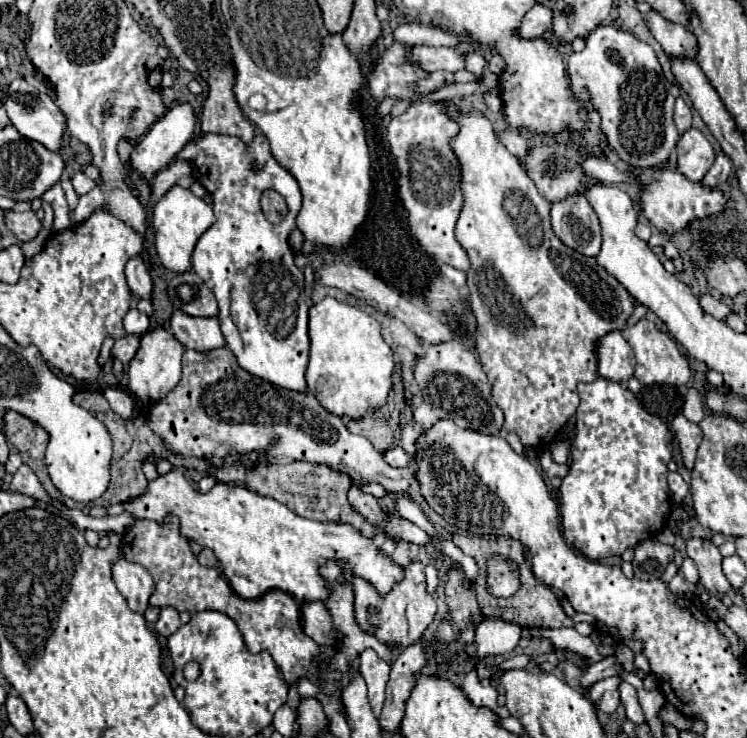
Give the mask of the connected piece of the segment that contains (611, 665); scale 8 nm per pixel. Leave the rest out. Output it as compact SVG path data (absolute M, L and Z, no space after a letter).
M611 655L611 657L603 657L601 661L593 663L581 677L581 685L583 687L591 687L593 683L605 679L605 677L613 677L615 673L619 673L623 669L621 663L617 663L617 657Z

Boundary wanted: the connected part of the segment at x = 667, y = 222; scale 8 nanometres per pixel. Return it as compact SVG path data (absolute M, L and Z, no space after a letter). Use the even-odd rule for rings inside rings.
M665 165L665 167L633 167L629 169L629 175L637 181L639 185L639 207L641 213L655 225L659 231L665 235L679 233L689 227L695 219L705 219L711 215L717 215L725 211L729 197L719 191L705 187L701 183L691 183L687 181L675 165Z

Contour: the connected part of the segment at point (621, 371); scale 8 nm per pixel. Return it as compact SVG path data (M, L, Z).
M609 331L597 341L597 371L601 377L623 383L633 377L633 349L621 331Z

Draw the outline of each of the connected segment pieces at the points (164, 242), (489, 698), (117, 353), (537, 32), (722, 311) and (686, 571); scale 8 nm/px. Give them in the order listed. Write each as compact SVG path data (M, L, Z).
M171 187L167 195L153 209L153 231L155 247L161 259L161 265L171 273L185 273L191 269L191 253L197 239L215 223L213 209L203 199L195 197L189 189Z
M473 669L471 673L467 673L467 677L465 677L465 681L463 681L461 687L463 687L465 695L467 695L475 705L485 705L485 707L493 709L501 718L510 716L506 706L499 707L497 705L497 691L495 691L495 687L483 685L483 683L479 681L475 669Z
M125 335L125 337L115 341L115 345L111 349L111 357L119 359L123 365L127 365L133 359L133 355L137 353L137 349L139 349L139 337L137 335Z
M535 3L535 7L529 9L527 15L523 17L519 33L523 37L541 37L551 31L551 25L553 25L553 11L543 3Z
M705 293L705 295L701 295L699 297L699 303L701 303L701 309L705 311L705 313L709 313L709 315L713 315L715 319L725 319L725 315L731 311L727 305L723 305L719 299L715 299L713 295L709 295L709 293Z
M685 559L683 561L683 565L681 565L681 571L683 571L683 577L685 577L685 581L689 581L689 583L693 583L693 585L697 585L699 583L699 573L697 573L697 567L695 567L695 563L693 563L693 559Z

